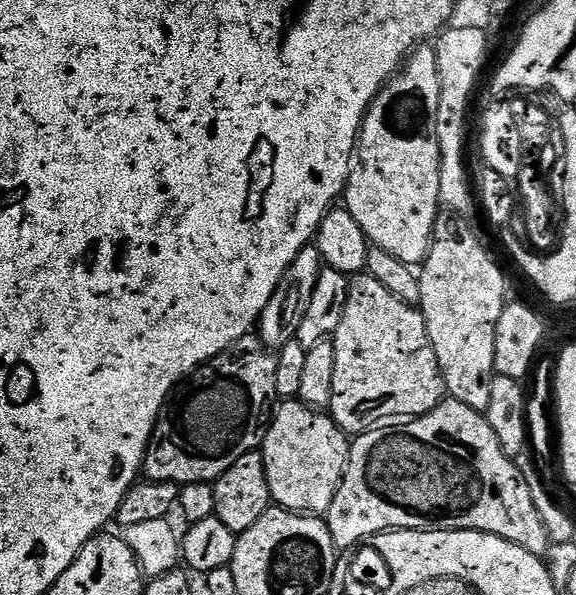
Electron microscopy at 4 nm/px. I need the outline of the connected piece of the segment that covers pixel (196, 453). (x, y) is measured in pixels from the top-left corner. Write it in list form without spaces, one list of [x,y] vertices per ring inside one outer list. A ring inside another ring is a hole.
[[[272,351],[245,352],[234,360],[218,358],[192,372],[165,401],[157,416],[153,438],[145,452],[143,472],[148,479],[171,482],[178,486],[215,482],[224,472],[231,470],[243,454],[262,447],[267,425],[271,419],[271,405],[277,396],[273,375],[278,357]]]

